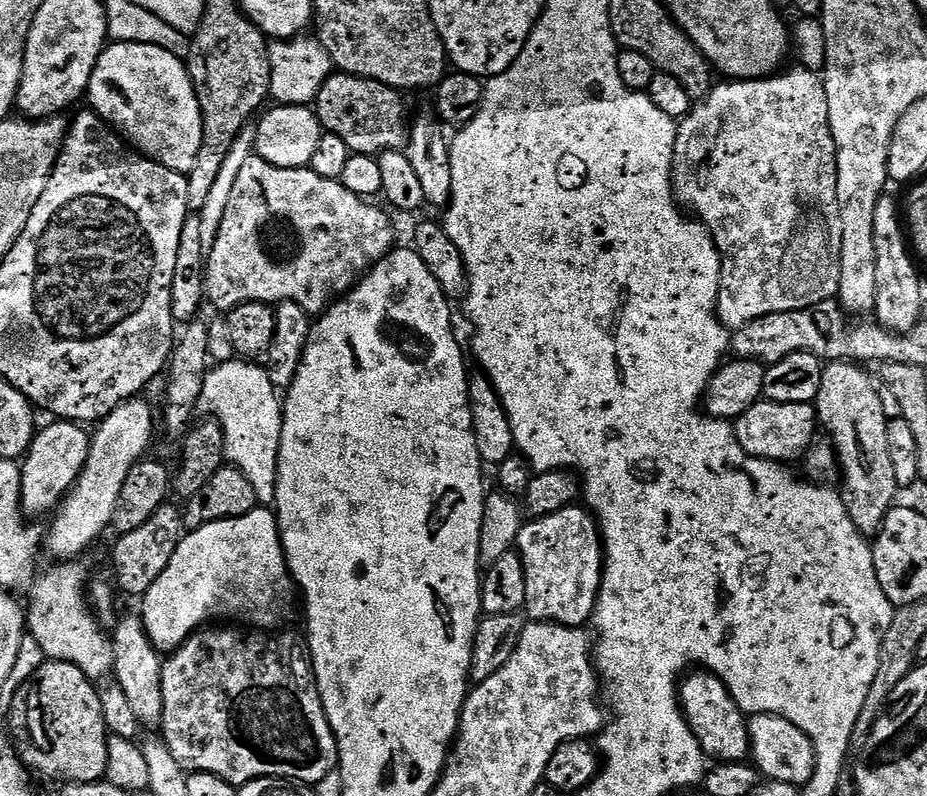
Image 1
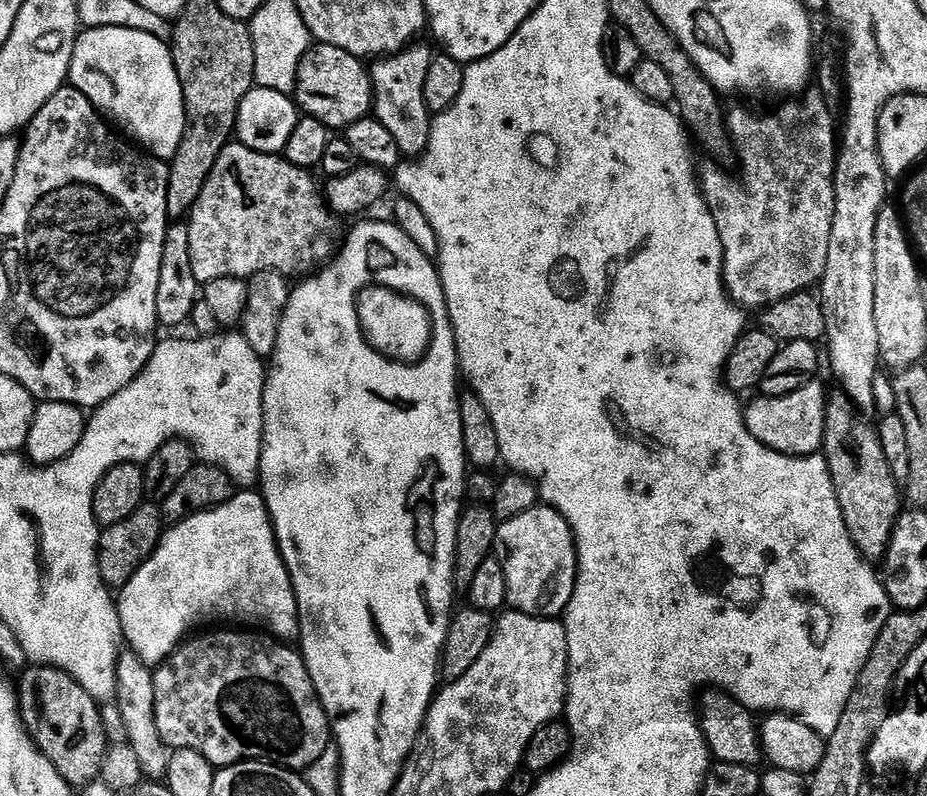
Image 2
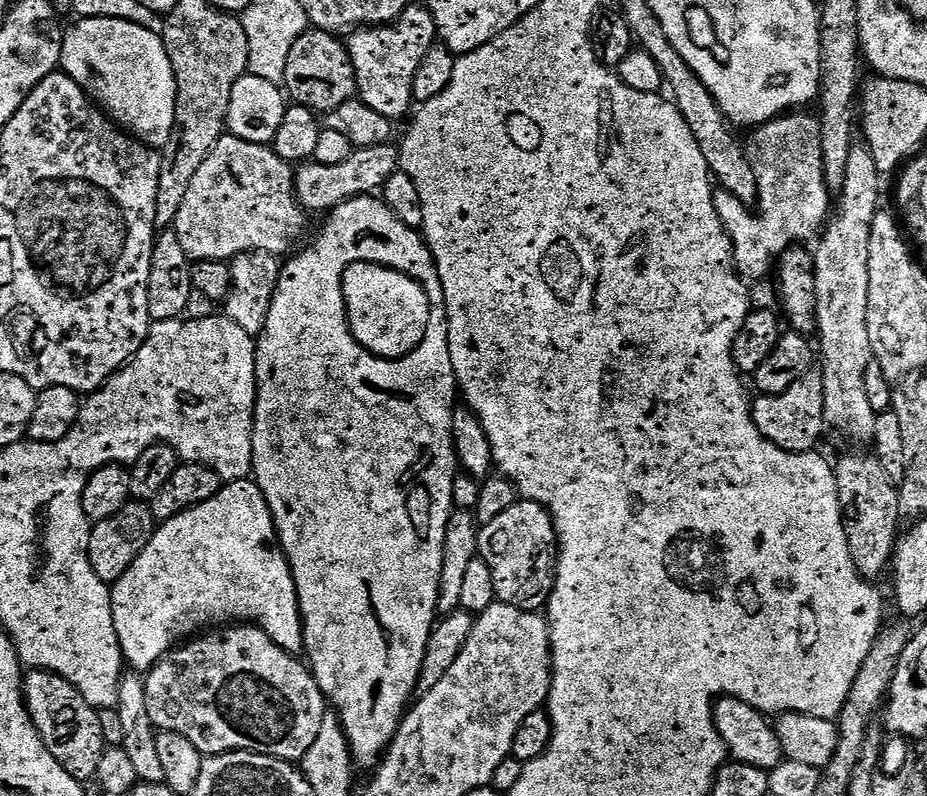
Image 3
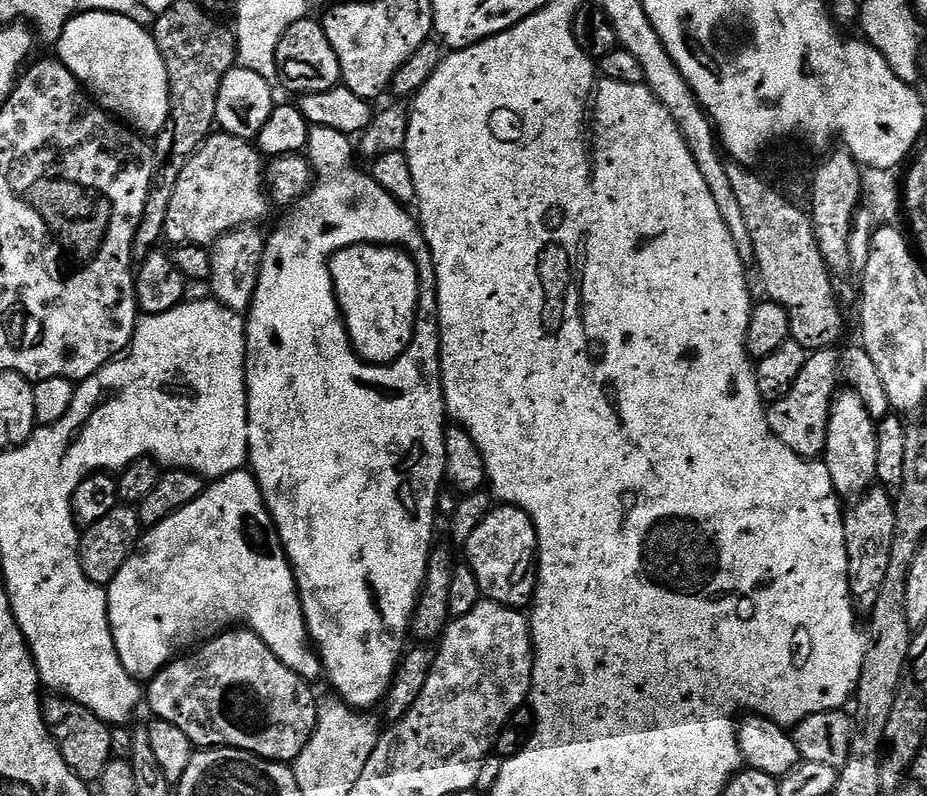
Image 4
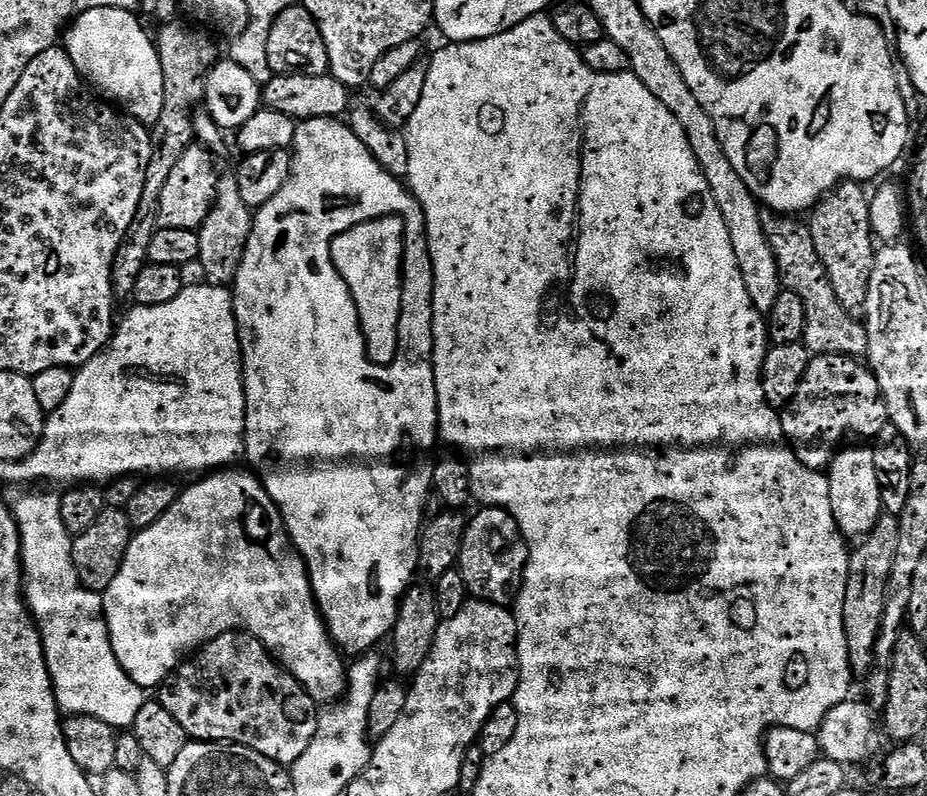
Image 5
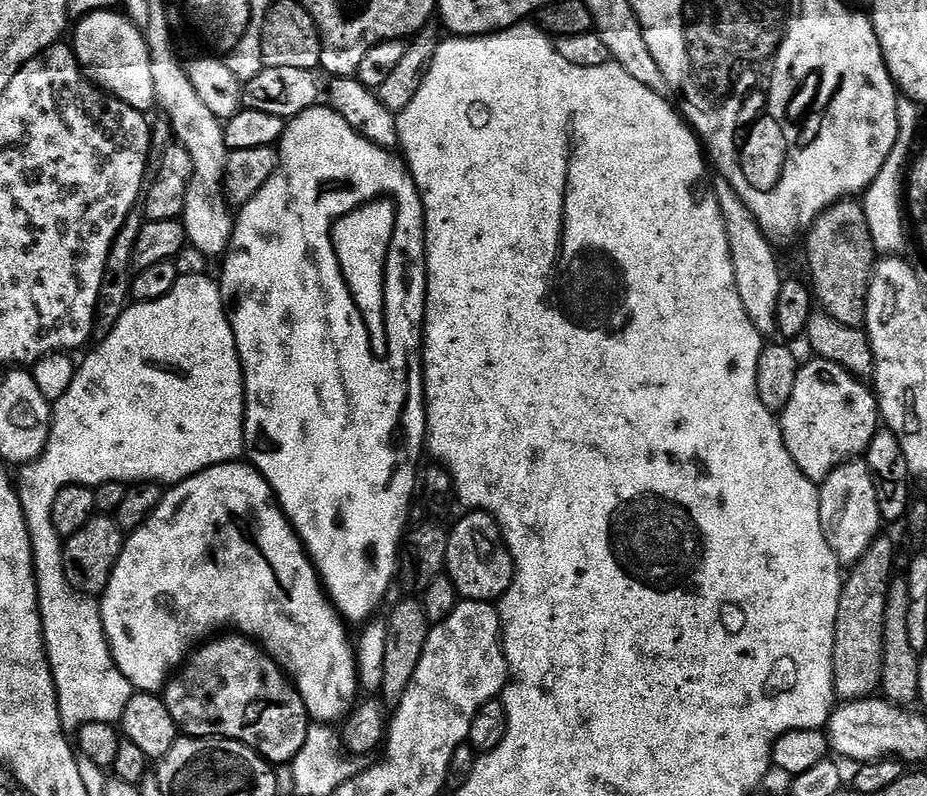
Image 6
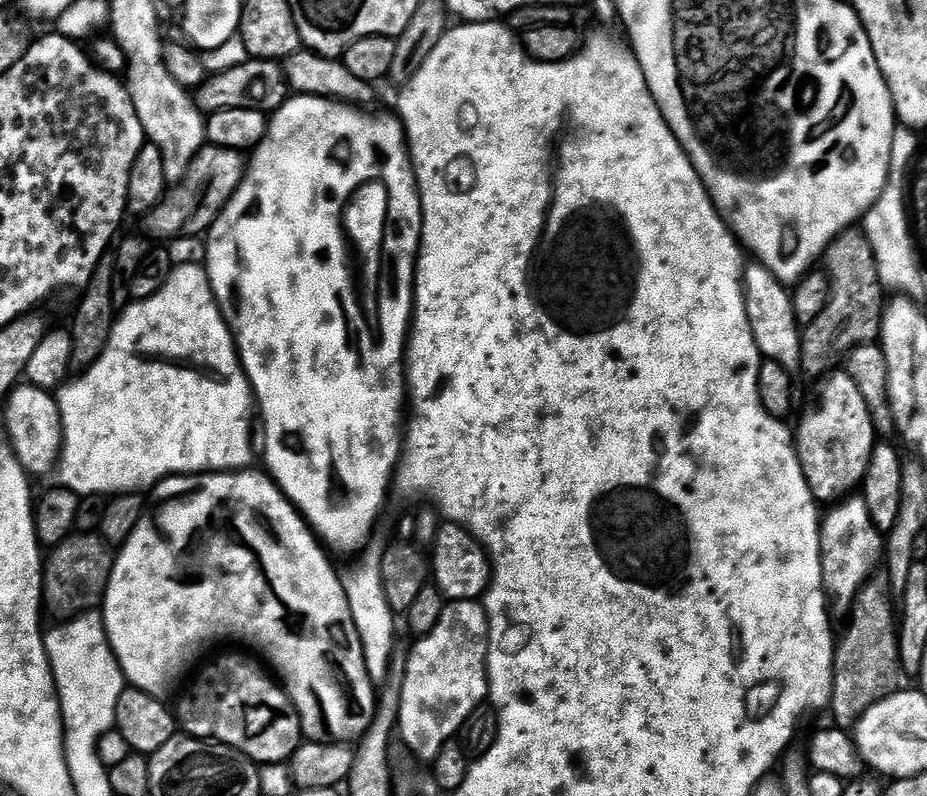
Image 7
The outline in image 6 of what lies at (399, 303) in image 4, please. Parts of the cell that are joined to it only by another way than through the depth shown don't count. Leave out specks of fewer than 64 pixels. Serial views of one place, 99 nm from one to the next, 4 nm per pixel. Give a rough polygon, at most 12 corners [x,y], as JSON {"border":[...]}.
{"border":[[357,214],[335,227],[376,352],[390,354],[392,217]]}

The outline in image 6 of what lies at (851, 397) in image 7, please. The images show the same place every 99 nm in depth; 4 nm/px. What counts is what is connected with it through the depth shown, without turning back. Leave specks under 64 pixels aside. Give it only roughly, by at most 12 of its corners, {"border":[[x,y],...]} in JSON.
{"border":[[829,360],[801,363],[778,419],[808,480],[867,453],[873,389]]}

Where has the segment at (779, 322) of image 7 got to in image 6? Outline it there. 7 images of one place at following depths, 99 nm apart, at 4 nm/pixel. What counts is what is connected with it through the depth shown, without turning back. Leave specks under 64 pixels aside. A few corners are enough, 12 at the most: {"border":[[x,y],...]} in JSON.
{"border":[[735,192],[718,199],[736,285],[761,336],[778,332],[777,249]]}

